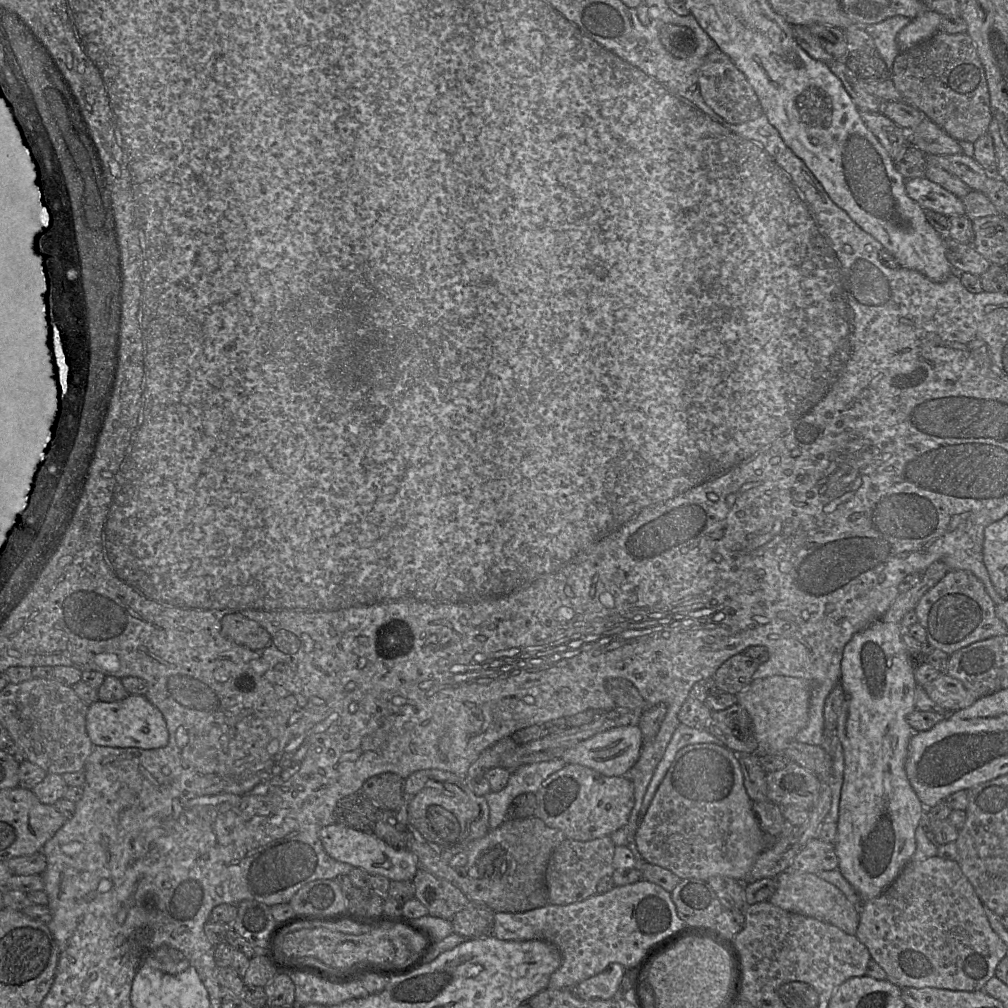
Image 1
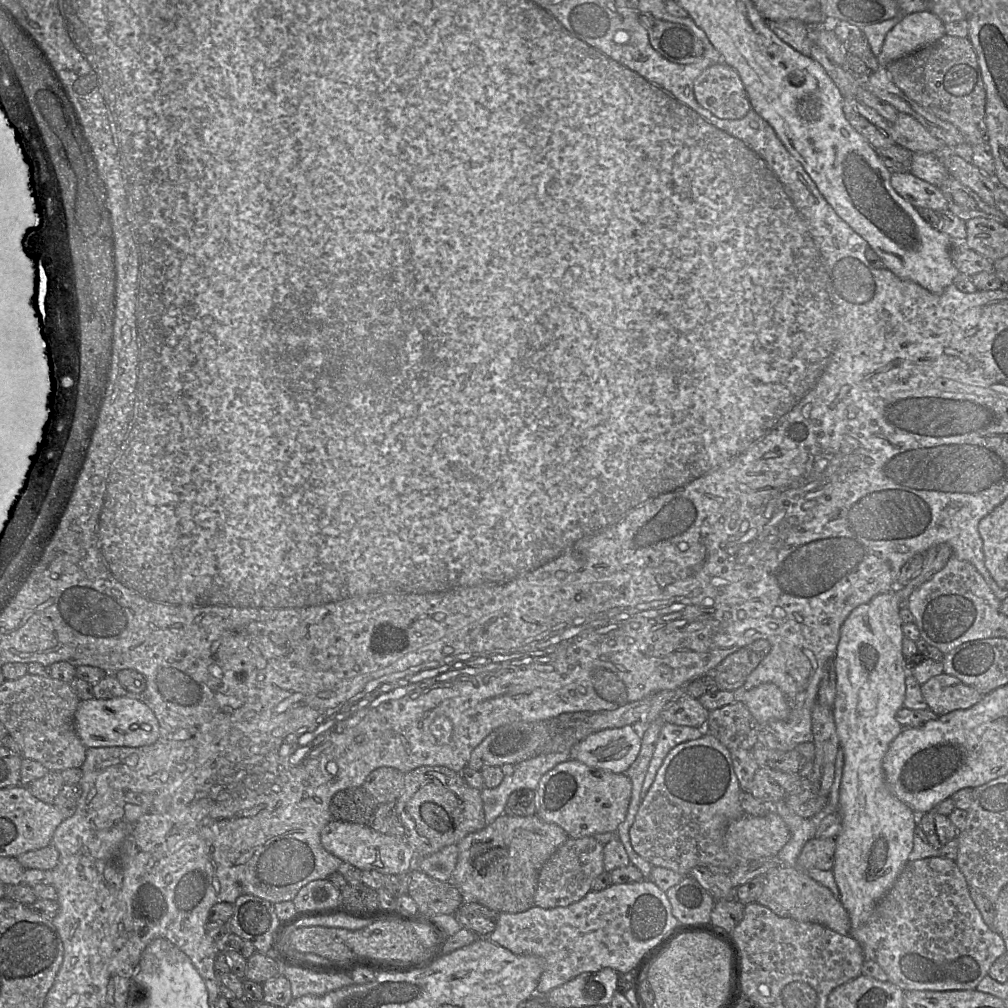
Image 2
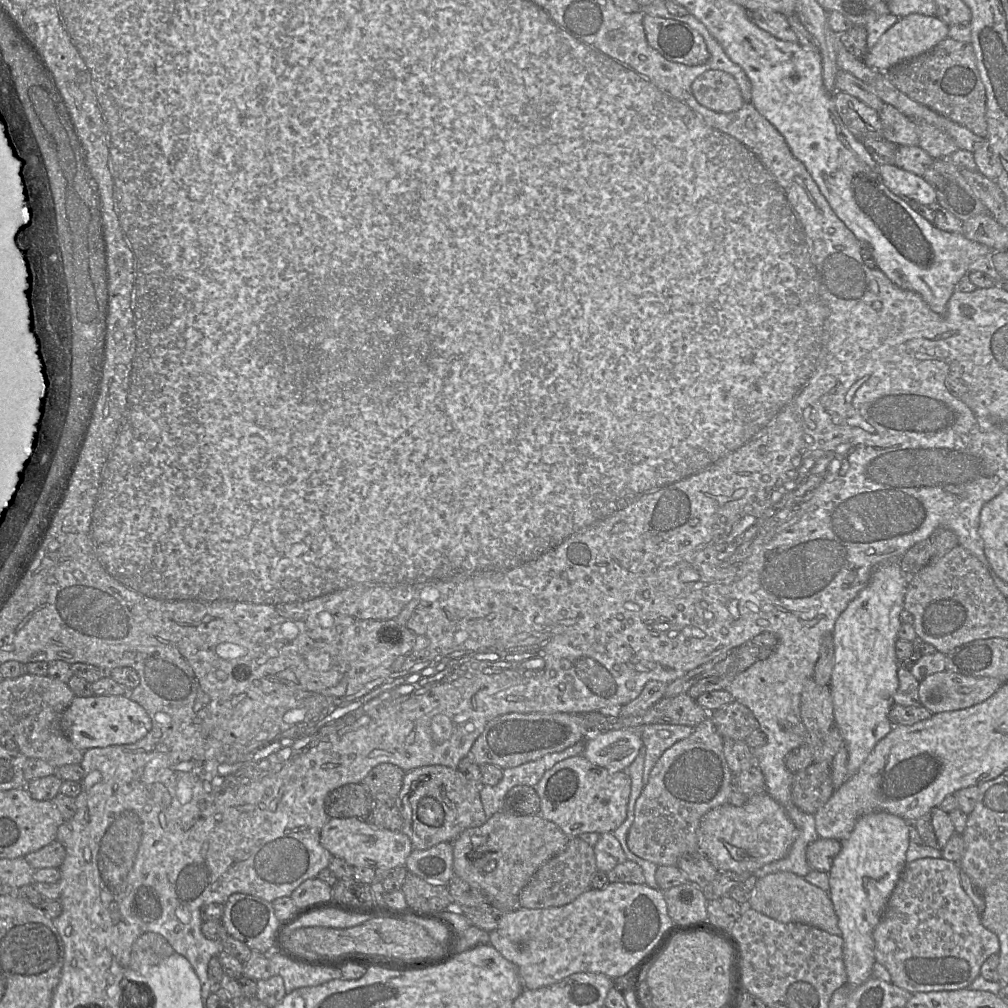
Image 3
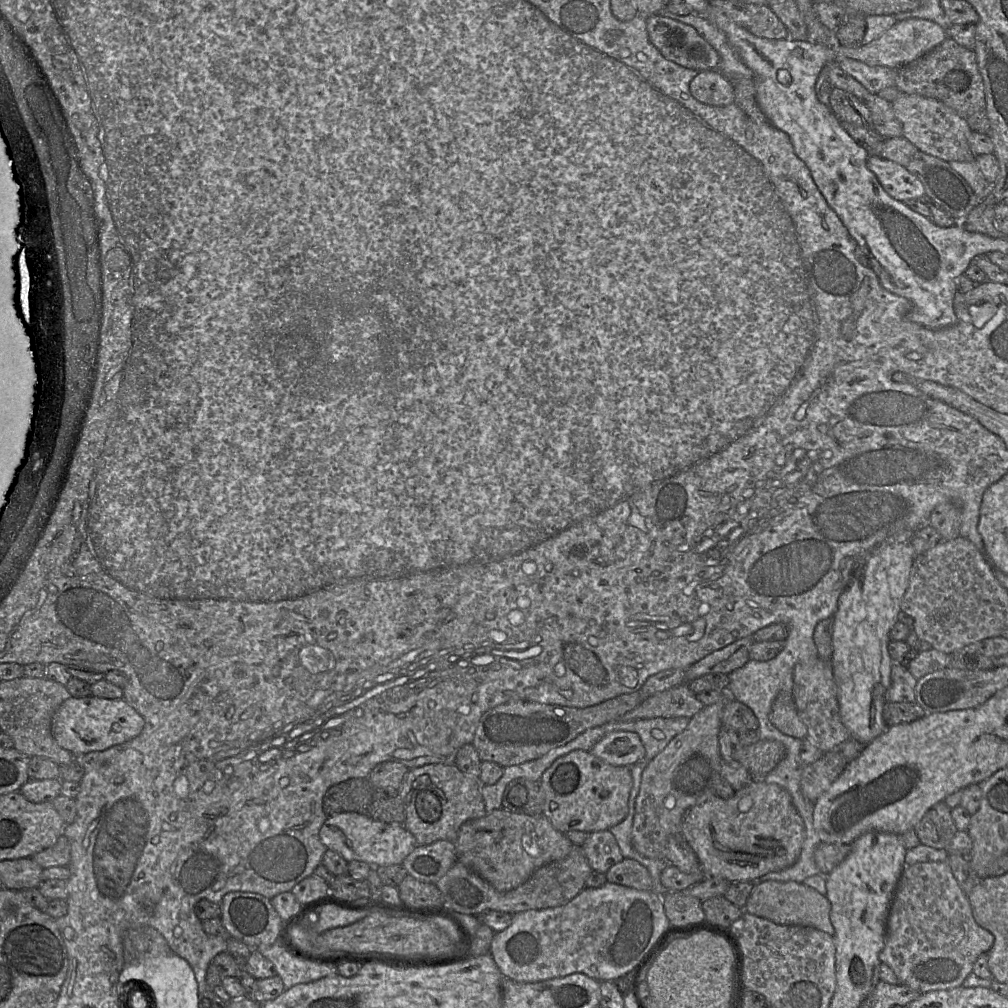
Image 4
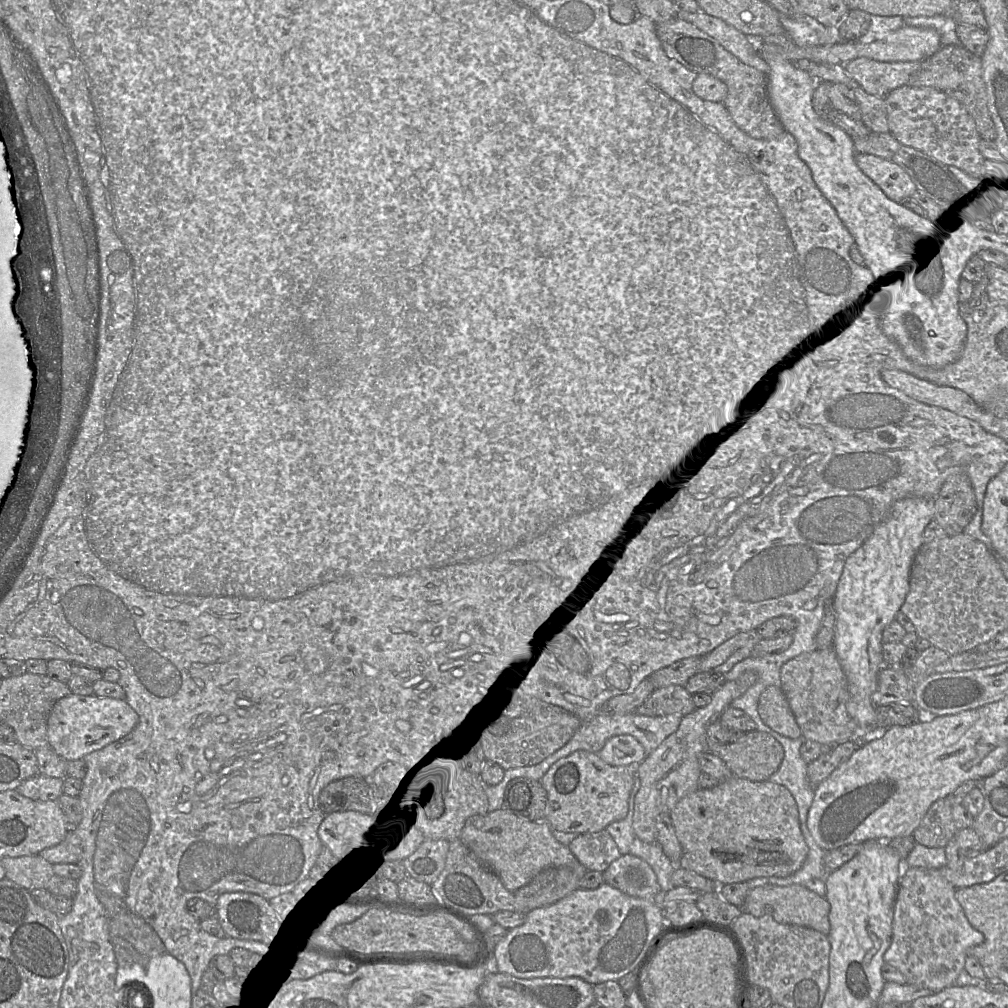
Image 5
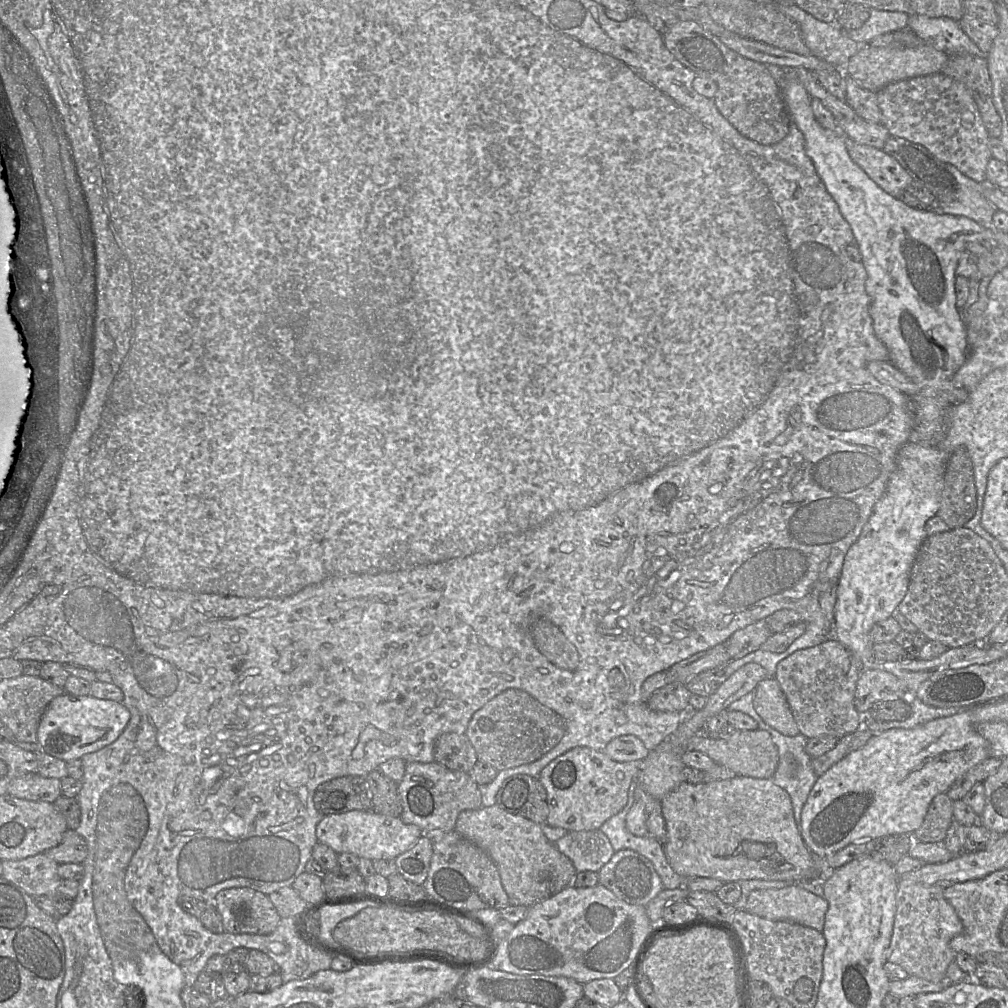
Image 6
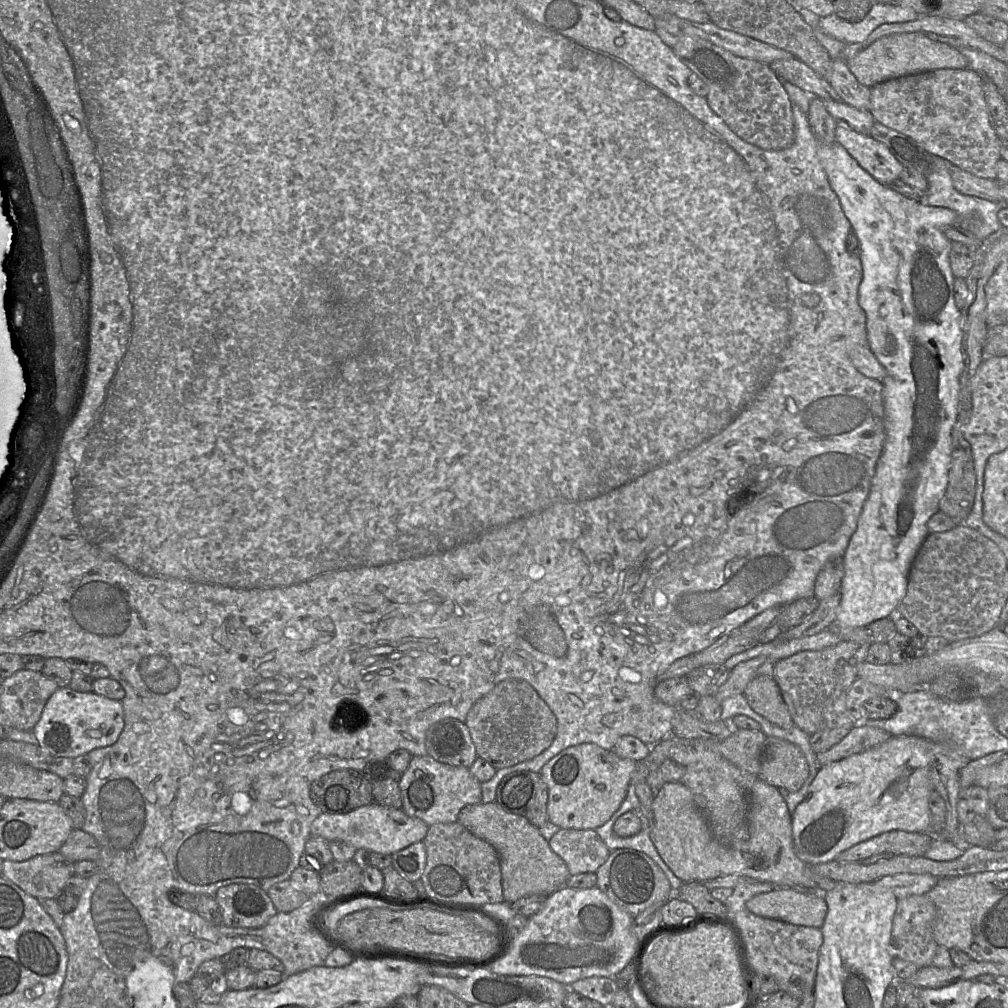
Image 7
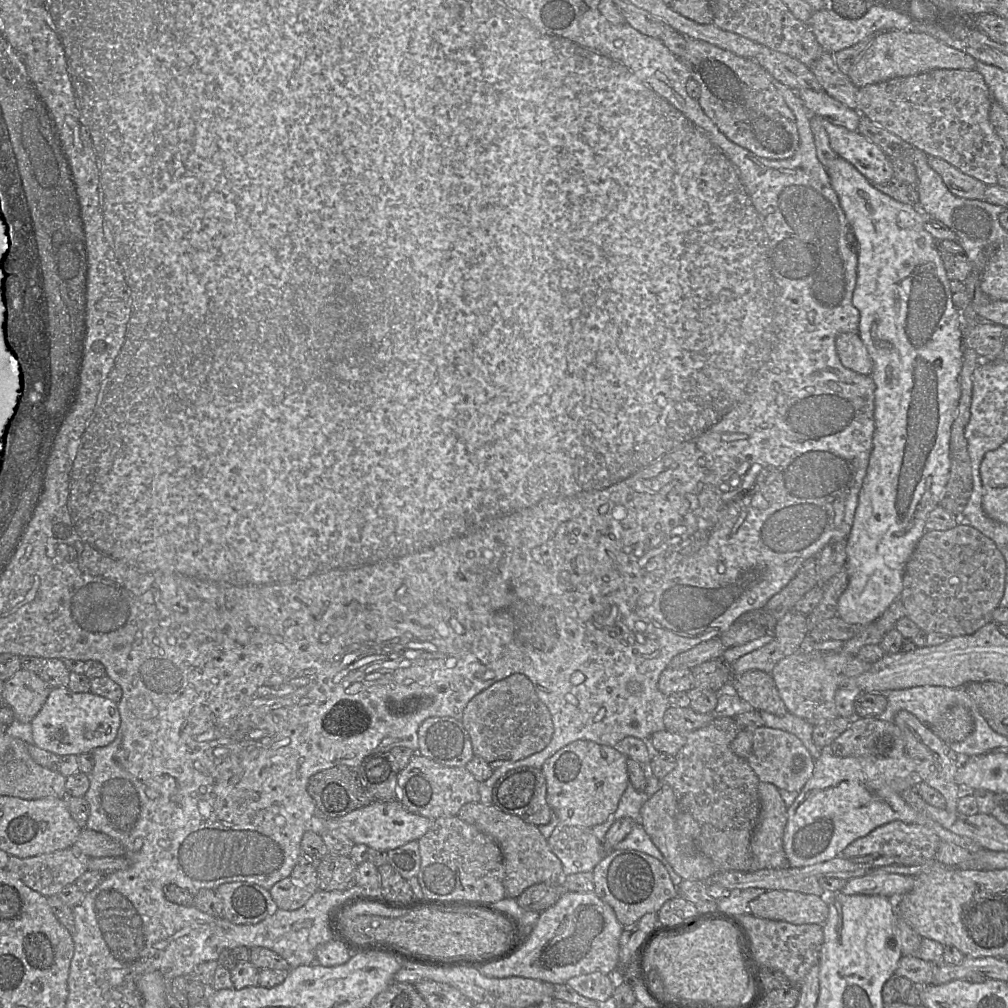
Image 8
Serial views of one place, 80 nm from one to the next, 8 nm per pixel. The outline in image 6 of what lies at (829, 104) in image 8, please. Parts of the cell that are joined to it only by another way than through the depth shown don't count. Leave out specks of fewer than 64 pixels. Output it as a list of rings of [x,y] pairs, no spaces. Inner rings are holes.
[[[858,116],[848,123],[838,123],[838,129],[855,142],[877,149],[883,149],[890,136],[888,129],[882,124],[870,123]]]

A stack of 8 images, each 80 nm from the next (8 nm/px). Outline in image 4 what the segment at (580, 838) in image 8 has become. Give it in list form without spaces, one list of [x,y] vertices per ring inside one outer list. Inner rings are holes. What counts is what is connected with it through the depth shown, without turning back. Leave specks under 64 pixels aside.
[[[610,830],[590,833],[581,848],[591,869],[604,874],[611,866],[624,859]]]

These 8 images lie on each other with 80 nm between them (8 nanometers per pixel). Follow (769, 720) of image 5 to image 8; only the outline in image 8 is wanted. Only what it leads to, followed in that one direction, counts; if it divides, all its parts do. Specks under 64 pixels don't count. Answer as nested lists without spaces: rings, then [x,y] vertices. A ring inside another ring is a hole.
[[[759,670],[747,671],[731,678],[731,689],[756,711],[783,716],[788,711],[771,674]]]

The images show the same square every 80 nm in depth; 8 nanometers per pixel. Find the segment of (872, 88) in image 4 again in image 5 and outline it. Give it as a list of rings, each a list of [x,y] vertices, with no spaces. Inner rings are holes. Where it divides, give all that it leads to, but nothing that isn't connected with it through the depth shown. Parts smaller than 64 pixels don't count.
[[[860,57],[844,63],[843,67],[868,94],[884,98],[893,89],[906,85],[921,62],[881,62]]]

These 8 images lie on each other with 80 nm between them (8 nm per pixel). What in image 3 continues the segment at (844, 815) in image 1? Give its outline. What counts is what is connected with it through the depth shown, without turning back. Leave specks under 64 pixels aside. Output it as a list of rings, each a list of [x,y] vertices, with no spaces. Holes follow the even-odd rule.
[[[899,561],[877,567],[867,586],[840,614],[833,629],[834,668],[830,681],[834,718],[848,751],[848,777],[857,772],[875,745],[893,728],[888,713],[898,688],[895,643],[909,583]],[[878,811],[878,812],[873,812],[869,813],[866,815],[863,815],[860,817],[853,830],[850,832],[850,834],[841,841],[842,847],[838,855],[835,857],[832,867],[830,871],[828,872],[829,874],[829,885],[830,885],[830,899],[833,903],[835,913],[838,917],[838,925],[841,930],[841,937],[843,939],[843,960],[845,964],[845,969],[847,973],[847,984],[851,986],[859,986],[866,982],[872,975],[872,967],[874,963],[876,962],[875,955],[874,955],[874,940],[873,940],[873,930],[877,926],[877,924],[880,922],[883,913],[886,909],[888,899],[893,892],[896,883],[901,875],[901,872],[903,871],[903,868],[906,865],[906,852],[907,849],[910,845],[910,840],[909,840],[909,827],[910,825],[913,825],[913,823],[909,823],[903,818],[893,815],[888,812],[884,811]]]

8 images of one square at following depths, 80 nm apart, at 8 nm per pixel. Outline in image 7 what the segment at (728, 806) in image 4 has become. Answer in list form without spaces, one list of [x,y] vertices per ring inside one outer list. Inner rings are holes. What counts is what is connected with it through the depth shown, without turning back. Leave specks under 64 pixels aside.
[[[758,779],[749,791],[747,812],[748,838],[731,844],[721,843],[711,832],[705,813],[698,807],[693,793],[681,782],[664,783],[655,792],[651,806],[650,838],[659,855],[673,873],[683,882],[704,882],[718,876],[738,874],[769,882],[777,887],[833,889],[837,882],[814,872],[814,867],[801,860],[795,852],[792,819],[787,803],[777,787]]]

